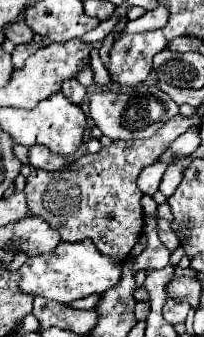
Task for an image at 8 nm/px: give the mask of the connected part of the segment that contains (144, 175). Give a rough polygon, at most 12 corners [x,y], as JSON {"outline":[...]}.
{"outline":[[157,161],[139,173],[137,185],[145,195],[155,195],[167,163]]}

